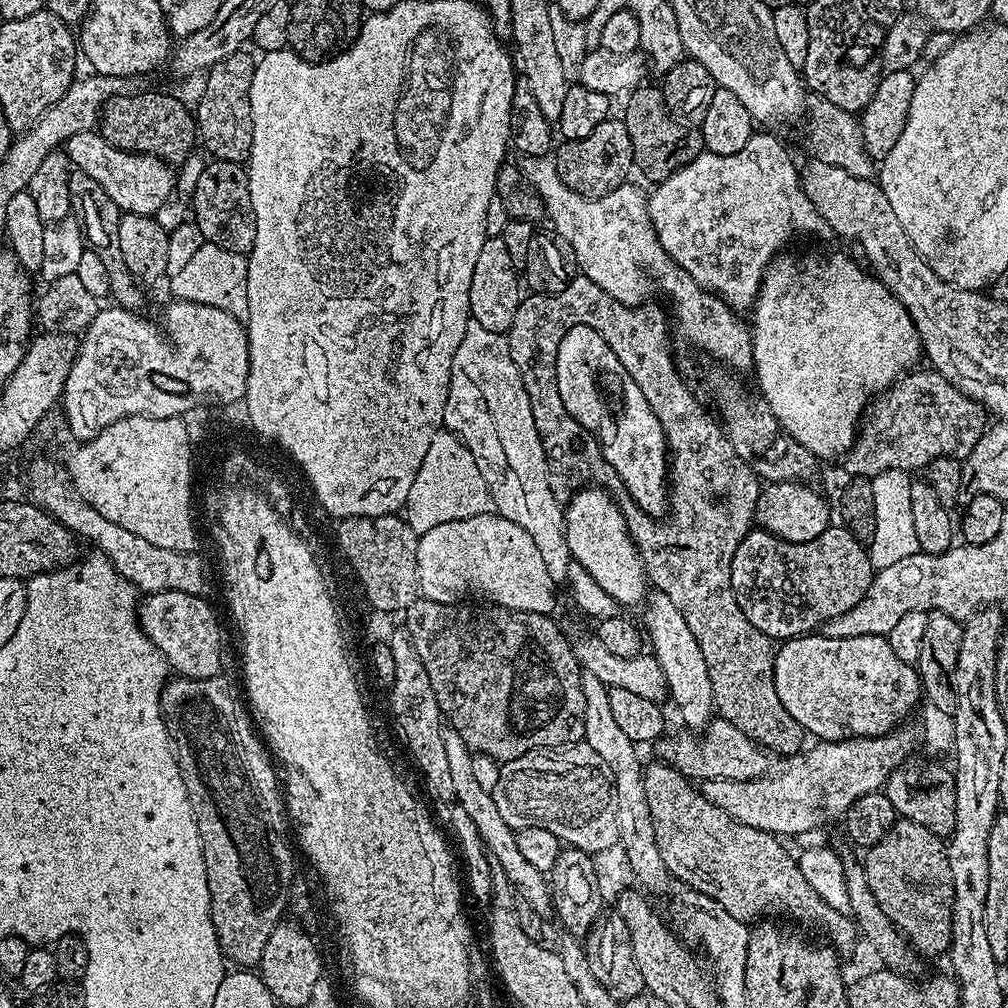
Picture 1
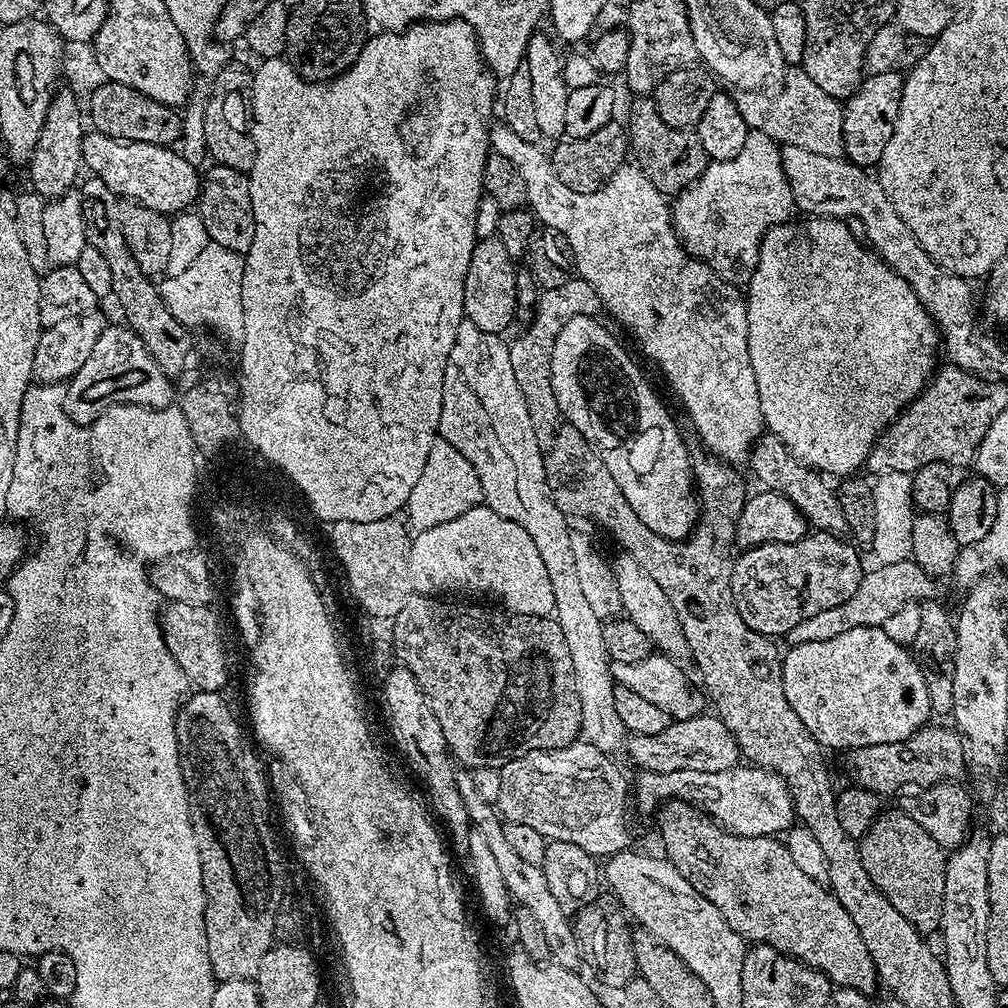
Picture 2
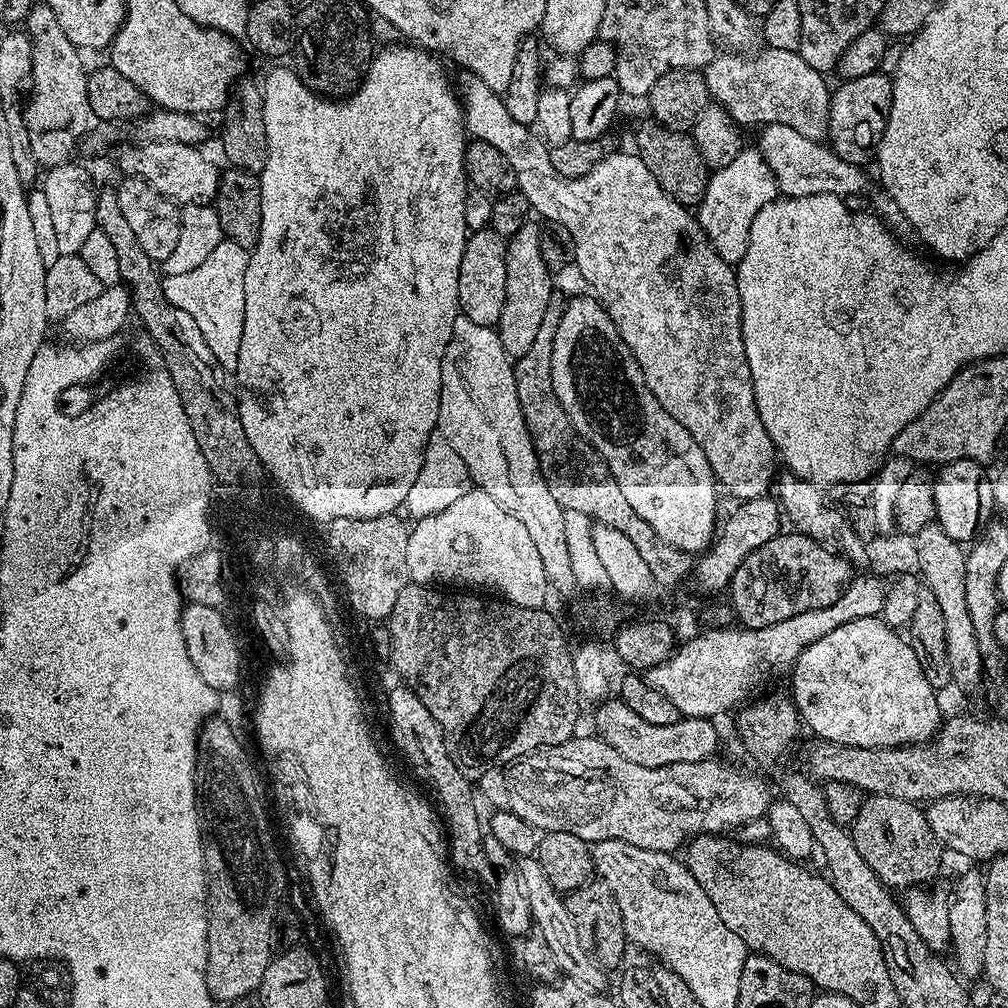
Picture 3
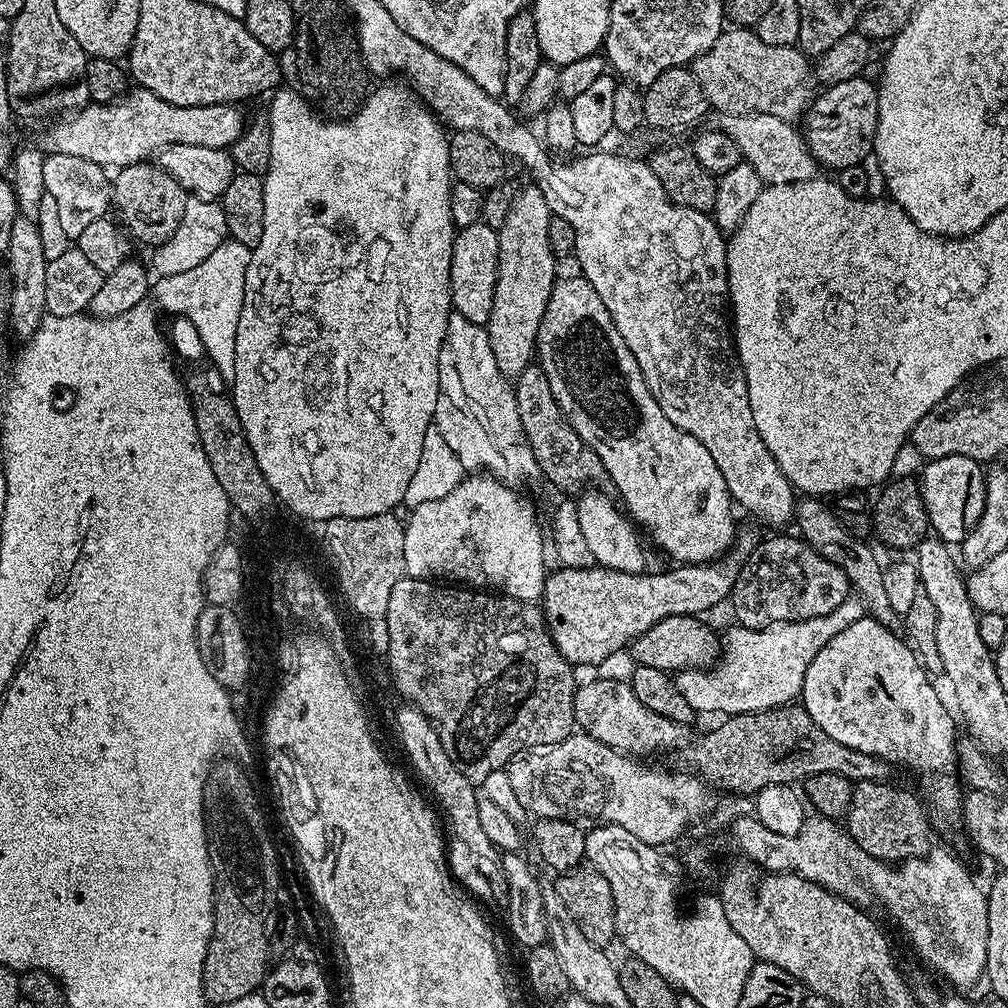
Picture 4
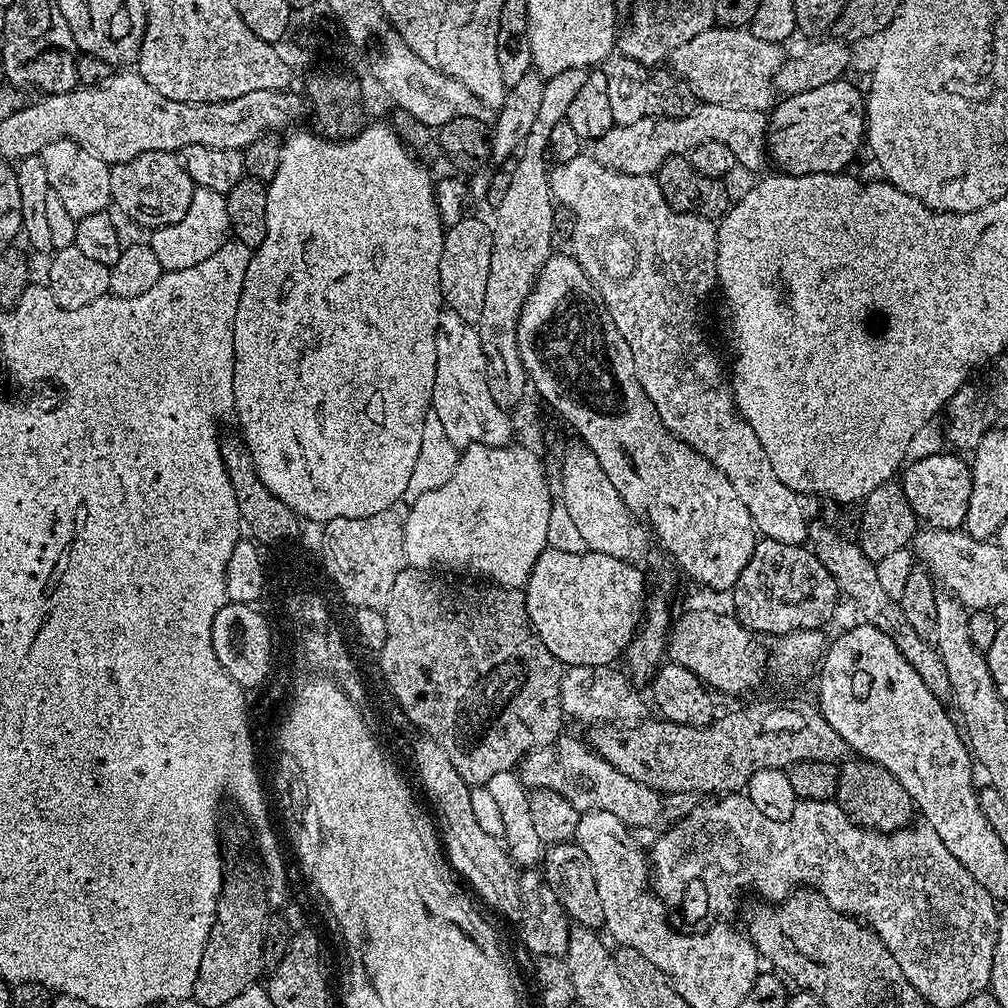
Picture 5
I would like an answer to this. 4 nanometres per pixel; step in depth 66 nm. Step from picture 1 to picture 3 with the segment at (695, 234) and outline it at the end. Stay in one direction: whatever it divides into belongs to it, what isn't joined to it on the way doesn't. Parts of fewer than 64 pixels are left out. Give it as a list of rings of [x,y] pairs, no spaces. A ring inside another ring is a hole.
[[[745,146],[730,162],[730,166],[715,169],[708,177],[708,185],[698,205],[700,229],[708,236],[712,248],[727,264],[739,264],[750,238],[750,226],[764,206],[777,199],[776,179],[766,166],[759,147]]]

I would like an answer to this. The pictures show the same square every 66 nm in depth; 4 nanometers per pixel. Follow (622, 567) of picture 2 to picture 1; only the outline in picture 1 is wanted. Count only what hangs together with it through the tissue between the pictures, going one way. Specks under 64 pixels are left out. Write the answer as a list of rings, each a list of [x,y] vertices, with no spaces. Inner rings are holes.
[[[649,591],[643,608],[644,626],[642,624],[642,628],[646,633],[647,643],[648,640],[652,643],[651,655],[655,656],[656,661],[660,663],[660,669],[668,682],[670,700],[676,703],[676,708],[680,711],[685,726],[688,727],[685,729],[707,728],[714,716],[712,687],[710,674],[706,671],[706,662],[702,658],[702,650],[698,647],[694,633],[690,630],[690,626],[686,626],[686,618],[682,618],[678,606],[674,606],[674,602],[670,602],[670,598],[666,598],[664,592]]]

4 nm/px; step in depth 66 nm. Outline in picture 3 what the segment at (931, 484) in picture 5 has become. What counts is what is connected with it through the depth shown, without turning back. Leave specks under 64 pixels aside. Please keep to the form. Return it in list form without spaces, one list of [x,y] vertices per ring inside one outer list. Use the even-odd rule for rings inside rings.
[[[959,460],[953,464],[943,465],[935,473],[932,481],[936,507],[935,523],[962,546],[975,541],[984,529],[993,523],[994,513],[997,511],[992,489],[993,481],[984,473],[984,468],[983,463],[974,460]]]

